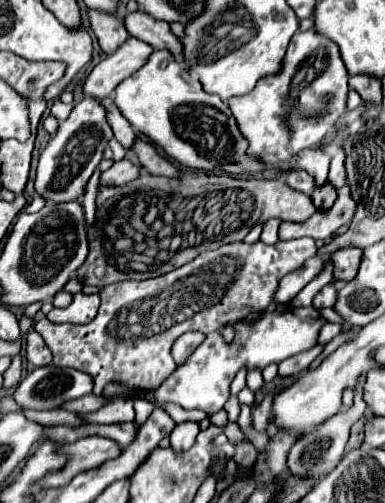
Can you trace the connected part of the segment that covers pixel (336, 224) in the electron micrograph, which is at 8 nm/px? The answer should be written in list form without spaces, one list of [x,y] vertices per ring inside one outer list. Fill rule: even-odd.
[[[344,185],[338,189],[338,199],[330,209],[316,211],[308,221],[304,223],[280,223],[280,239],[298,239],[298,237],[312,237],[312,239],[328,239],[334,235],[340,227],[346,225],[352,219],[356,209],[356,201],[350,199],[350,187]]]

